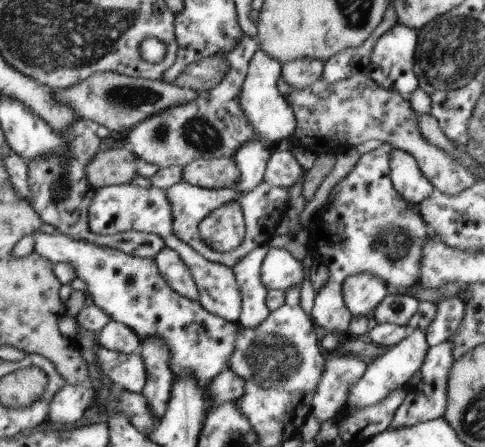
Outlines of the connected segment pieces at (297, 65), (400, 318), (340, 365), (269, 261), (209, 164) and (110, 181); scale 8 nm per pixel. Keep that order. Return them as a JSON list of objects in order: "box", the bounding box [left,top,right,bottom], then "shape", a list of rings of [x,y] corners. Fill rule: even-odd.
[{"box":[282,58,325,88],"shape":[[[299,58],[282,64],[282,77],[293,88],[307,88],[322,79],[325,61]]]},{"box":[373,295,418,326],"shape":[[[390,295],[374,308],[373,319],[376,323],[391,323],[397,326],[406,326],[409,318],[417,310],[418,300],[407,295]]]},{"box":[313,354,368,422],"shape":[[[334,354],[334,359],[327,361],[323,380],[319,382],[314,398],[313,414],[319,422],[336,419],[346,408],[351,384],[359,380],[366,370],[368,361],[358,356]]]},{"box":[262,248,307,291],"shape":[[[271,248],[262,266],[263,284],[267,290],[281,289],[284,291],[293,286],[303,286],[307,278],[305,266],[293,252],[285,248]]]},{"box":[183,158,239,191],"shape":[[[233,158],[193,160],[183,167],[183,181],[203,188],[230,188],[239,191],[239,168]]]},{"box":[87,144,141,188],"shape":[[[127,144],[115,145],[110,150],[99,152],[91,164],[87,166],[87,176],[95,188],[107,188],[107,186],[115,186],[122,184],[131,184],[135,178],[141,176],[139,168],[137,168],[137,154]]]}]

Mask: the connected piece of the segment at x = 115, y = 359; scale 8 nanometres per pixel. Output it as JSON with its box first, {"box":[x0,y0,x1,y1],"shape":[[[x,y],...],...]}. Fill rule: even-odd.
{"box":[97,345,147,393],"shape":[[[103,345],[97,348],[97,364],[112,383],[134,393],[142,393],[147,386],[147,370],[142,355],[137,352],[125,354],[107,350]]]}

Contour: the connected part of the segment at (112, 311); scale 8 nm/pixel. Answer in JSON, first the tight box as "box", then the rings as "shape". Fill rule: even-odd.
{"box":[32,228,243,394],"shape":[[[47,228],[35,232],[33,240],[32,252],[53,264],[69,262],[75,268],[78,278],[86,283],[90,301],[105,310],[113,321],[133,328],[142,341],[147,338],[165,340],[173,354],[171,370],[176,377],[195,376],[206,394],[207,388],[213,384],[211,380],[229,369],[235,342],[243,326],[211,314],[200,300],[191,300],[177,292],[160,272],[156,259],[129,256],[121,250],[75,240],[61,231]]]}

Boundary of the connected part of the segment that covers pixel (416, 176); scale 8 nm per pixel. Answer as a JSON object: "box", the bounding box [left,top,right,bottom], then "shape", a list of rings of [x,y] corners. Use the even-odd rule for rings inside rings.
{"box":[389,149,435,206],"shape":[[[401,149],[391,150],[389,175],[399,196],[415,206],[435,190],[414,156]]]}

